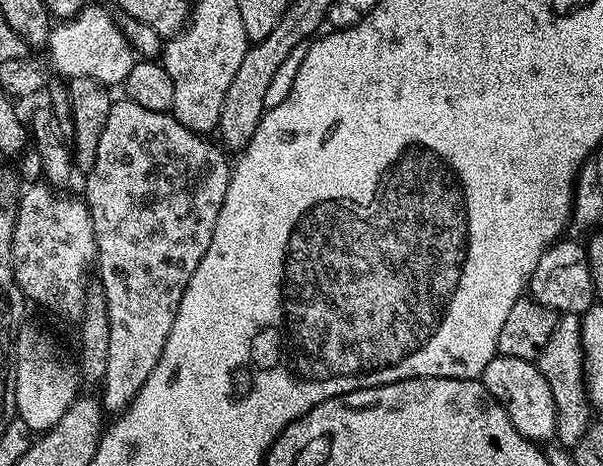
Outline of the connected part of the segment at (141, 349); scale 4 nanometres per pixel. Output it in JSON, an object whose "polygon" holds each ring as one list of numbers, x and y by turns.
{"polygon":[[120,99,113,104,110,119,106,119,106,131,102,131,102,140,98,143,98,159,94,159,94,167,83,178,82,200,88,205,96,236,95,264,98,269,100,265,98,280,104,288,106,307,110,311,110,360,106,362,106,375,102,382,102,405,109,414,116,415,127,409,138,395,142,383,150,379,150,371,158,367,158,359,162,359,166,339,170,339,170,327,174,327,178,303,182,303,182,295,190,283,190,275,194,275,198,263,202,263,202,255,206,255,206,247,210,247,212,242,214,223,218,223,218,211,222,211,222,199,226,199,226,187,232,178,232,171,230,161,224,158,225,150,219,144,211,145,208,140,207,136,182,127,182,123,178,123,178,119,172,116,171,112,146,111,146,107,138,107,138,103]]}

